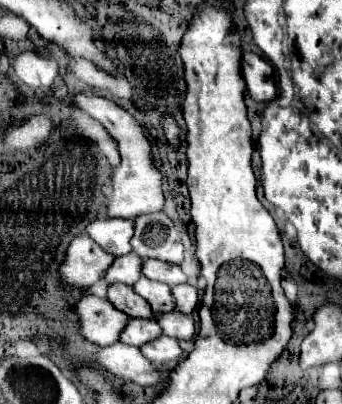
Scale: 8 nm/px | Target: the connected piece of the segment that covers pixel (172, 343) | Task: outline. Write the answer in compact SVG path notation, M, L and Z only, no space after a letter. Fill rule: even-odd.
M159 336L157 340L151 340L139 348L147 360L153 364L165 364L165 362L177 362L183 356L183 350L175 338Z

